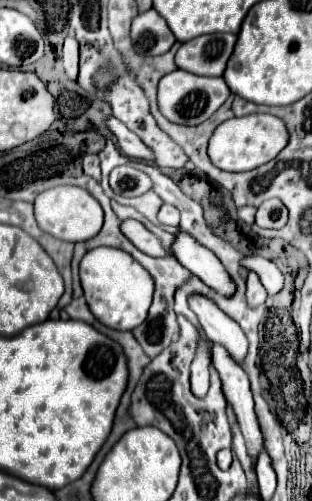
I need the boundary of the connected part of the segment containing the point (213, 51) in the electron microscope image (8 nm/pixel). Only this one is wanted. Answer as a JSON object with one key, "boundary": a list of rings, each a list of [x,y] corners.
{"boundary":[[[208,34],[188,40],[176,52],[176,66],[198,76],[222,76],[234,42],[236,34]]]}

